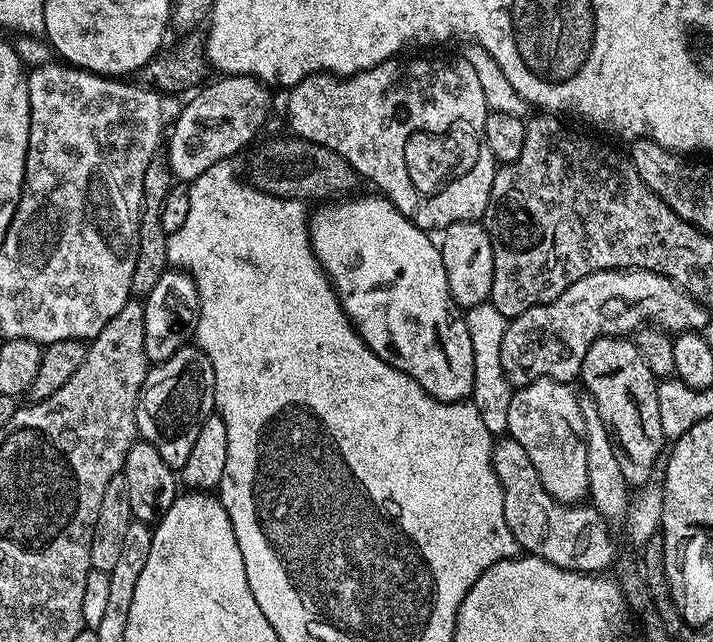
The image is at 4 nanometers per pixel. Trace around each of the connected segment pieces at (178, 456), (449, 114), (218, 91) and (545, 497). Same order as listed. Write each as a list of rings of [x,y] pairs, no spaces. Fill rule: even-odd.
[[[189,346],[178,350],[174,358],[149,367],[148,379],[136,404],[136,431],[143,443],[154,446],[162,454],[162,462],[174,470],[186,466],[190,449],[202,430],[202,422],[213,415],[216,406],[214,394],[214,366],[202,349]]]
[[[393,58],[383,60],[378,66],[374,66],[365,72],[359,72],[356,76],[343,78],[331,74],[317,74],[308,76],[302,82],[298,82],[287,93],[288,96],[288,124],[293,128],[295,135],[301,140],[309,140],[315,144],[327,144],[356,171],[357,177],[369,180],[377,193],[388,197],[389,202],[402,213],[408,220],[412,220],[420,228],[425,230],[443,230],[449,228],[454,222],[463,220],[479,221],[483,217],[486,206],[490,202],[490,186],[494,186],[498,162],[490,154],[490,146],[486,146],[486,134],[484,123],[489,114],[486,94],[482,94],[482,82],[478,82],[478,74],[474,74],[474,66],[470,66],[467,58],[460,60],[404,60],[405,58]]]
[[[226,75],[216,79],[220,80],[205,83],[195,93],[197,96],[181,107],[180,117],[167,133],[168,169],[177,181],[191,182],[210,170],[210,166],[231,161],[232,155],[242,151],[268,120],[272,96],[263,80],[255,76]]]
[[[511,438],[497,439],[492,445],[492,465],[498,474],[498,482],[504,491],[504,513],[506,526],[510,526],[510,534],[519,542],[521,549],[529,556],[537,556],[546,562],[554,562],[554,566],[574,570],[585,574],[600,574],[612,564],[616,556],[616,544],[608,533],[609,521],[604,515],[591,506],[573,506],[561,504],[544,489],[538,470],[530,462],[526,450],[516,440]]]

